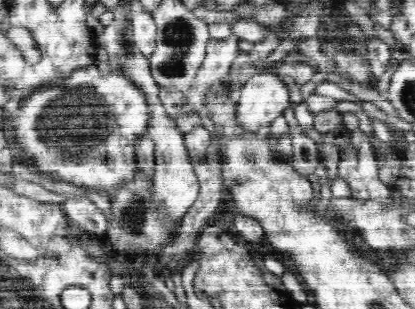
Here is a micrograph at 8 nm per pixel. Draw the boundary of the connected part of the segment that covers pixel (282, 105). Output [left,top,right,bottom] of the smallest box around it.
[237,64,291,131]

